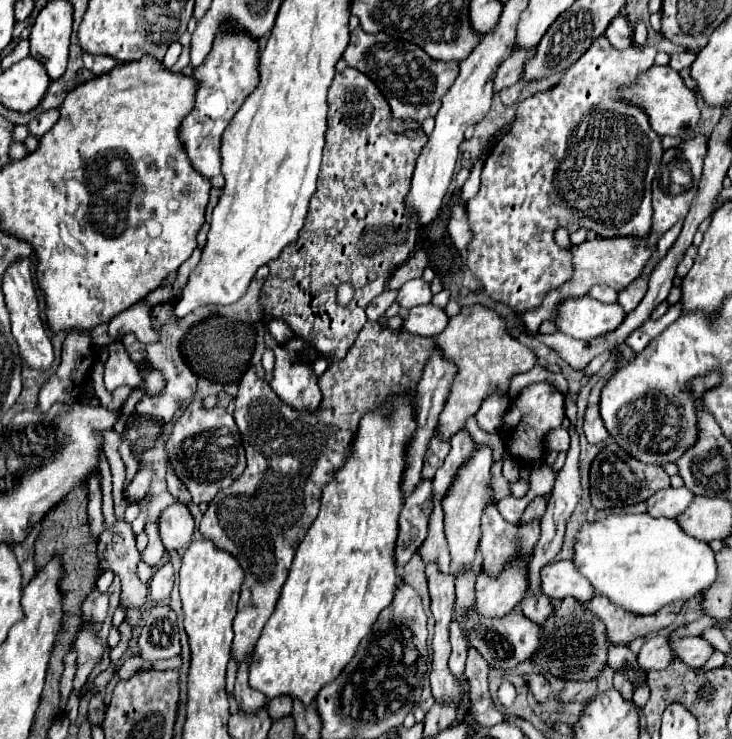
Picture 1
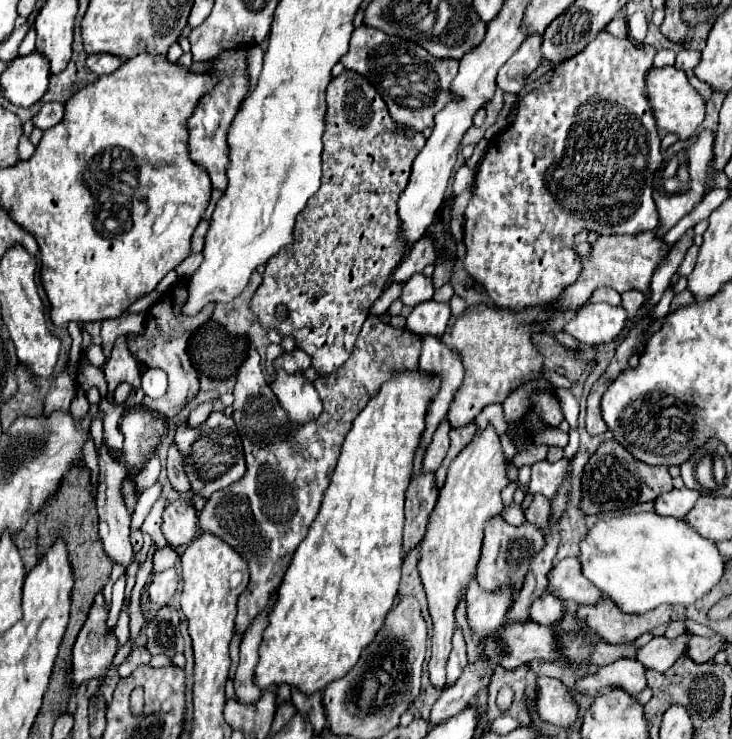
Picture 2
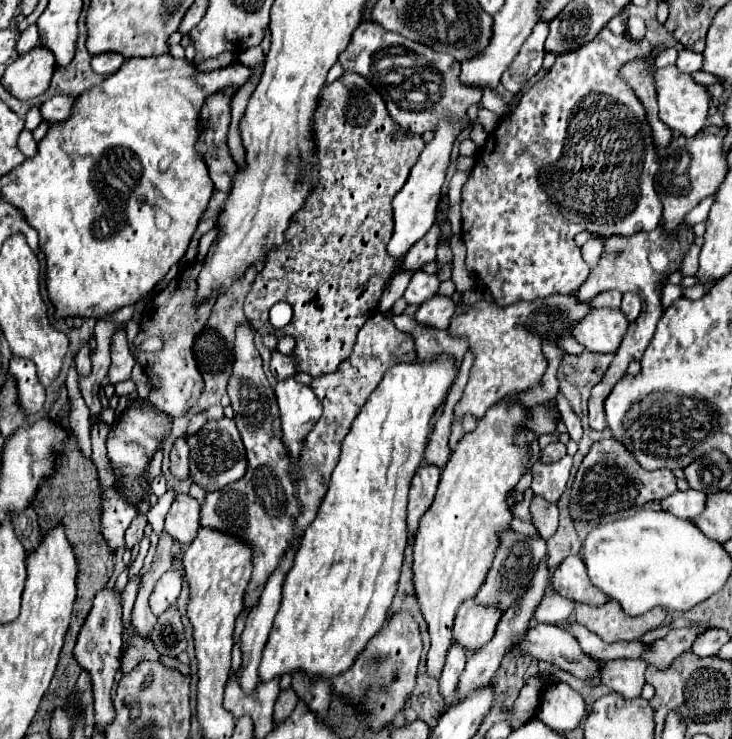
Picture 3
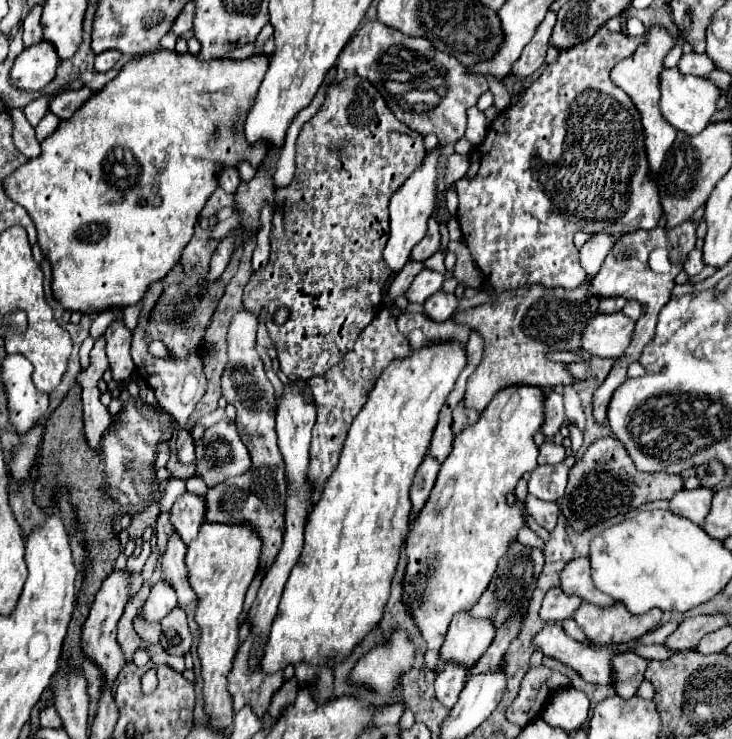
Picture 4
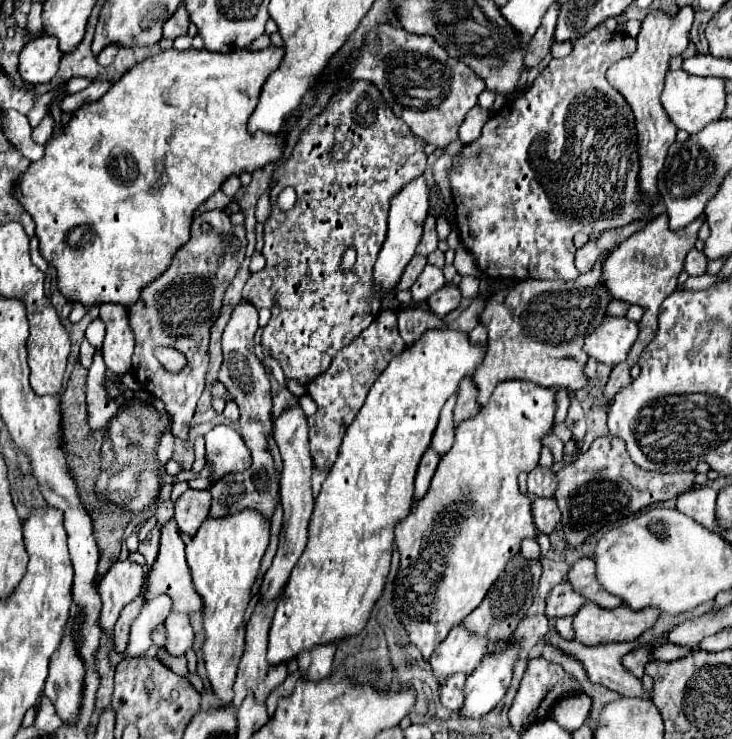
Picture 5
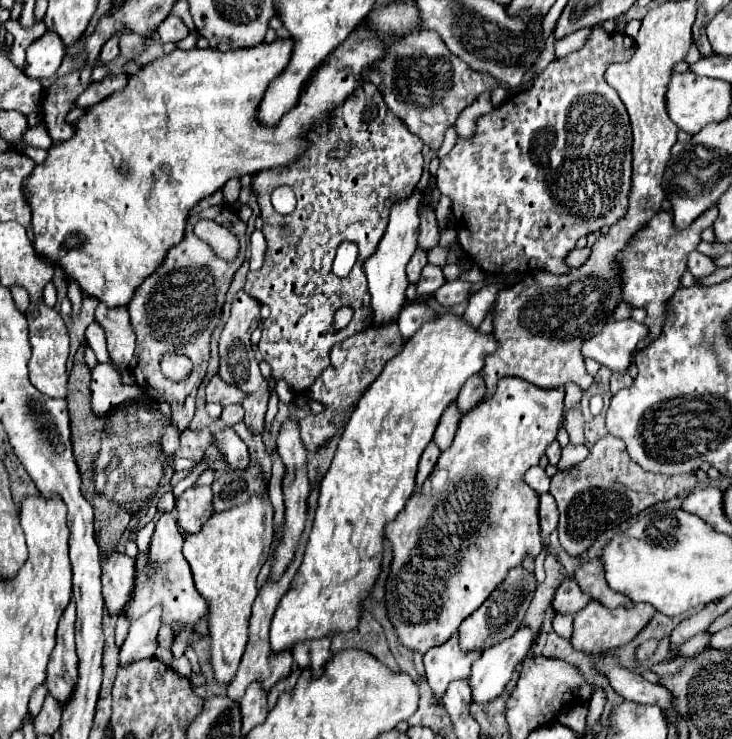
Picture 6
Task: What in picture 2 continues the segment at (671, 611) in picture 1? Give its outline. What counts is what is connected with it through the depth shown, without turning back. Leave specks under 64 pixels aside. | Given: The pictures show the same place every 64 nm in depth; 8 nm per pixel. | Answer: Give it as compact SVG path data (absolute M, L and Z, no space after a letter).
M602 596L592 606L580 606L578 618L584 618L590 630L608 644L622 644L634 642L644 632L652 632L654 628L668 624L672 620L672 612L672 606L658 606L656 610L642 616L624 614L608 596Z

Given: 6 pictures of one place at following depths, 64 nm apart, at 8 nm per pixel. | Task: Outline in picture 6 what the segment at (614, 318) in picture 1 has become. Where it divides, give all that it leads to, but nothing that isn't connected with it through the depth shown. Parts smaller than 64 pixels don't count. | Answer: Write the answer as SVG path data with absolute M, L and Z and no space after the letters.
M614 320L608 322L600 334L584 342L582 354L608 366L610 370L626 370L630 366L632 352L646 336L648 328L636 320Z

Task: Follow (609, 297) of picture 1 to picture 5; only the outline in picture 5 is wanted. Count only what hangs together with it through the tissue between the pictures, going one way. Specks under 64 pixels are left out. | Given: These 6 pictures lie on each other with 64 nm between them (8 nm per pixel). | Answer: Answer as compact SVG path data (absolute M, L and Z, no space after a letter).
M612 300L612 302L608 302L608 308L606 308L606 314L608 316L624 316L626 314L626 310L628 310L628 302L624 302L624 300Z

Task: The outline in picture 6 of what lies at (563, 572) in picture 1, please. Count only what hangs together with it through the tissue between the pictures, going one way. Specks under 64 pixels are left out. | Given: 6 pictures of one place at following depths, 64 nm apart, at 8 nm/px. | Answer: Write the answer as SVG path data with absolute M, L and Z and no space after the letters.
M594 558L590 562L578 564L574 572L574 580L578 582L580 590L586 592L592 600L608 606L608 608L618 608L618 606L630 606L628 598L622 594L616 594L614 590L608 590L608 584L604 582L604 570L600 570L600 560Z

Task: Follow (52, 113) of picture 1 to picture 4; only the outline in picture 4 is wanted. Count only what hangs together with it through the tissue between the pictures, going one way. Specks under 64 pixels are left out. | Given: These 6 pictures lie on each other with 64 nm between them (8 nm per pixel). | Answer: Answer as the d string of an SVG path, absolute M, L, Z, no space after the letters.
M66 90L62 94L56 94L50 104L48 104L48 112L56 114L60 120L68 120L78 106L82 106L82 102L86 102L90 98L90 94L94 94L94 90Z

